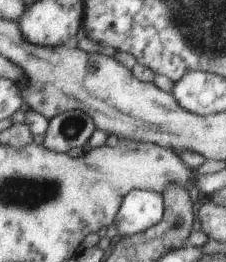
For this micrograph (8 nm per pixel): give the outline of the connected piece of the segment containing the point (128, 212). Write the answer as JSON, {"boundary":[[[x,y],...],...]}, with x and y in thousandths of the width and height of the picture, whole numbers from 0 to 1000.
{"boundary":[[[588,721],[544,748],[500,855],[522,878],[527,908],[580,908],[597,893],[624,893],[655,870],[704,855],[726,809],[717,740]]]}

